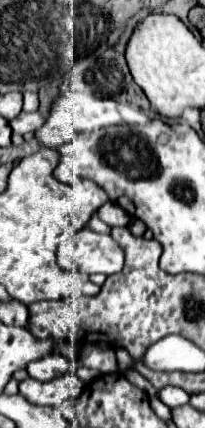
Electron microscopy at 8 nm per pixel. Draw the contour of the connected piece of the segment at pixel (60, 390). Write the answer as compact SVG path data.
M74 375L56 377L52 381L36 381L32 377L20 381L20 395L34 405L60 405L70 397L78 397L84 391L84 383Z

